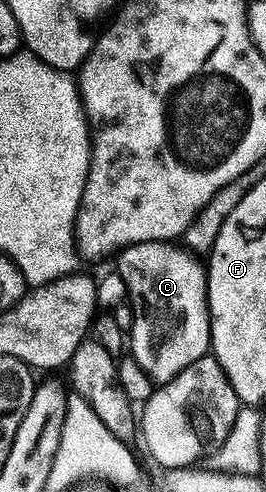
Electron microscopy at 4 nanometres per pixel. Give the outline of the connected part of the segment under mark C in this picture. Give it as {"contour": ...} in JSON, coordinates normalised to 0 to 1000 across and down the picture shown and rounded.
{"contour":[[[650,490],[496,494],[436,520],[440,551],[485,589],[477,608],[504,640],[492,722],[590,783],[639,776],[680,752],[703,750],[703,742],[771,726],[793,705],[778,543],[759,528],[752,535],[737,526],[744,520],[722,508],[692,500],[662,502],[665,498]]]}

